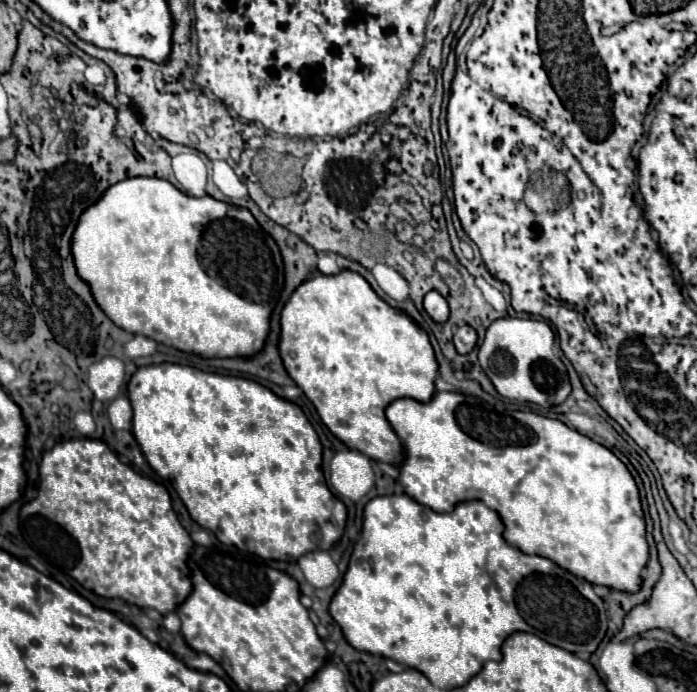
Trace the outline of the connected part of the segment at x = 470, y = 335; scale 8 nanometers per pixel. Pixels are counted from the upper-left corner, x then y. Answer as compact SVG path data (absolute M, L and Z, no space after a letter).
M462 326L454 334L454 346L458 354L468 354L476 346L476 332L472 326Z

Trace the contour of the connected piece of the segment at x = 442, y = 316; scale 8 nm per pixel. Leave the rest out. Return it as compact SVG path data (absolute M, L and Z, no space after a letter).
M434 290L424 296L424 310L426 310L428 316L430 316L434 322L438 322L438 324L442 324L442 322L448 320L448 304L446 304L446 300L444 300L438 292L434 292Z

